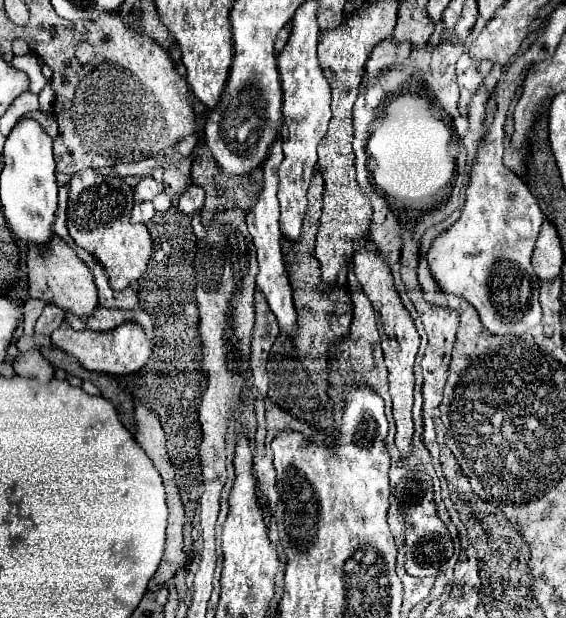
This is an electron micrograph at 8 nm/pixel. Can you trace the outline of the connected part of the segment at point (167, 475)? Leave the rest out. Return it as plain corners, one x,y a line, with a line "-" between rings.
134,399
134,423
136,423
136,441
152,459
154,467
160,471
166,497
170,503
170,493
178,493
178,485
174,485
174,469
170,469
170,461
166,461
166,433
156,413
152,413
144,403

